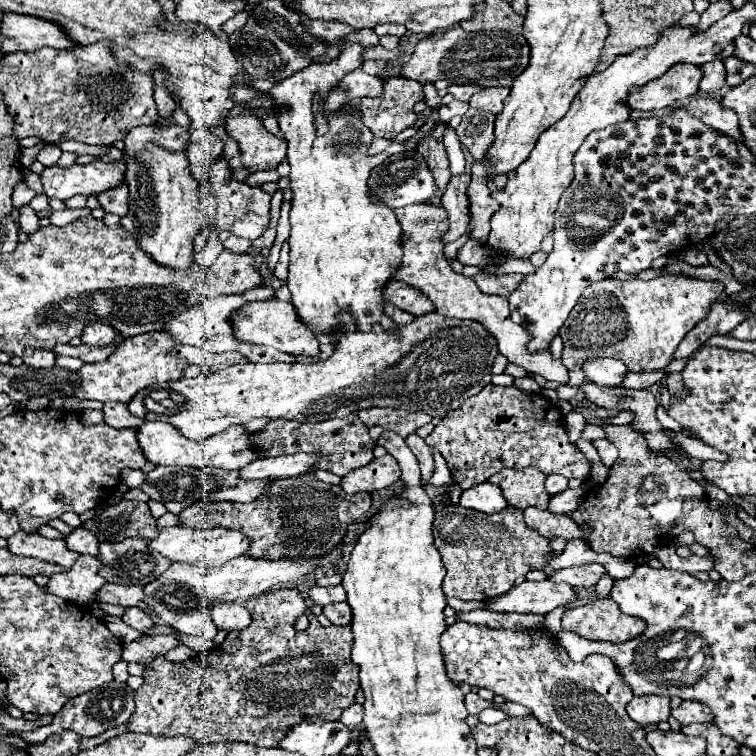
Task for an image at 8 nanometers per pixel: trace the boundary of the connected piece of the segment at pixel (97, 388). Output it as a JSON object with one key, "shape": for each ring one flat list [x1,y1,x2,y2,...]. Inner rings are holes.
{"shape":[[149,332,149,334,139,334,123,340,117,350,105,360,105,362,95,362,95,364,85,364,79,368,81,376,81,388,75,392,77,398,89,398,89,400,99,400,99,402,131,402,131,398,153,384,167,382,167,380,177,380,183,378,185,368,189,366,187,360,171,354,171,348,179,346,171,334,163,332]]}

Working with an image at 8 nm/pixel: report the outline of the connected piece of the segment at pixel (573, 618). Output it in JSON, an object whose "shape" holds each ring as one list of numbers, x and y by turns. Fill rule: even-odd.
{"shape":[[595,598,585,606,567,608,561,620,565,630,571,630,587,640,627,642,643,634,643,618,623,614,611,598]]}

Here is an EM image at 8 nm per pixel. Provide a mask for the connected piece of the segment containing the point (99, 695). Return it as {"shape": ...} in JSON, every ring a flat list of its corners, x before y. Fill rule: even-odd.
{"shape":[[107,682,107,686,99,686,99,690,89,690,87,694,81,694,77,698,71,698,71,702,67,702,63,706,63,710,59,714,55,714,53,722,47,726,41,726,33,732,15,732,19,738,23,738,25,742,31,744,39,744,45,742,47,736,51,734,59,734,61,730,75,730,79,736,99,736,101,732,105,732,107,728,113,728,117,724,123,724,129,720,129,716,133,714,135,708,135,690,127,686,127,682]]}

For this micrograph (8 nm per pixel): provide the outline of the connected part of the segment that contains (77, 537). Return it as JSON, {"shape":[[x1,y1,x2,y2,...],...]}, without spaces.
{"shape":[[83,526,75,528,67,538,65,538,67,546,79,554,99,554,97,552,97,546,99,546,99,540,95,536,91,536,89,530,85,530]]}

